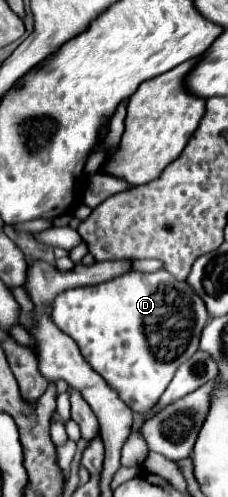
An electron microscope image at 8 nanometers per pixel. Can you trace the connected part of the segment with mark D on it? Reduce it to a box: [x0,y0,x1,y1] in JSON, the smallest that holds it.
[50,269,210,413]

